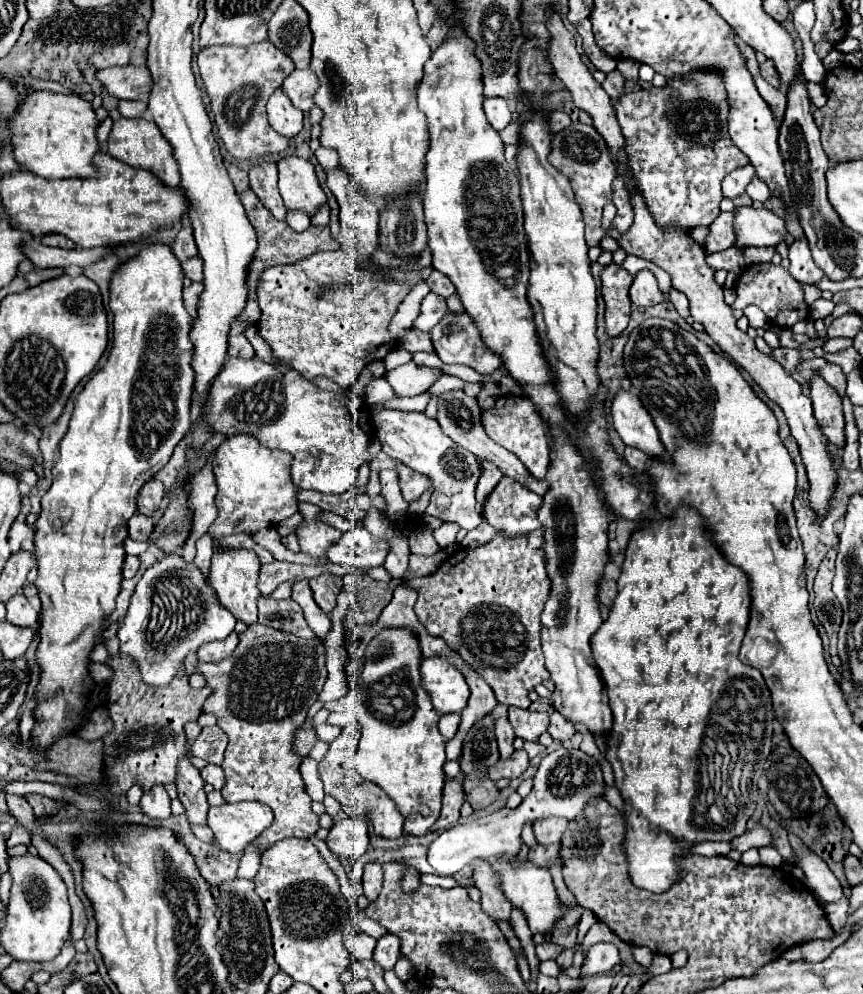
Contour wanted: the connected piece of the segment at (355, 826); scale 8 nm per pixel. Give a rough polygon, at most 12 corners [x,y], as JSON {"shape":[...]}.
{"shape":[[348,816],[330,828],[336,856],[360,858],[368,850],[368,824]]}

